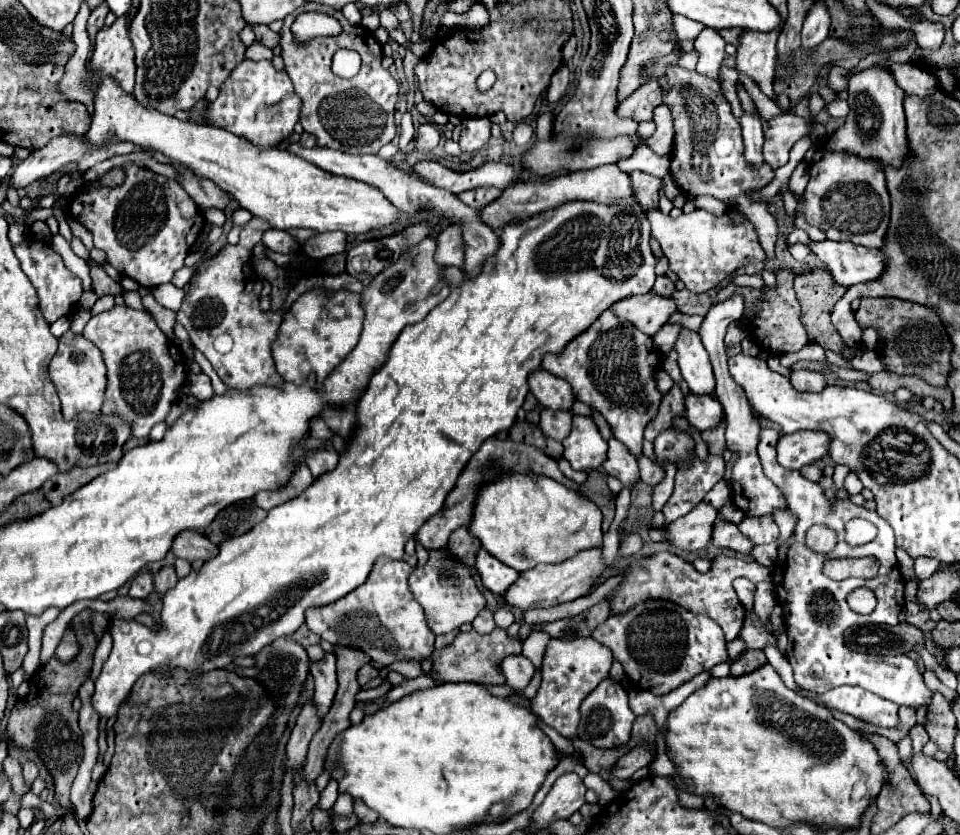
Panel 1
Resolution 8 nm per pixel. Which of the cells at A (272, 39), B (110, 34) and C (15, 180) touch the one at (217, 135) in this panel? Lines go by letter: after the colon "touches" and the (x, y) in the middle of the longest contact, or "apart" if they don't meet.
A: apart
B: touches (110, 76)
C: touches (117, 140)

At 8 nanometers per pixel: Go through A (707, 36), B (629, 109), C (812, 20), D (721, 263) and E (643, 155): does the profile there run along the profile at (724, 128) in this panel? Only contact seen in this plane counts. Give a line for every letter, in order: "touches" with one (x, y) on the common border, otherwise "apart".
A: touches (705, 74)
B: touches (660, 91)
C: apart
D: touches (758, 239)
E: touches (669, 164)

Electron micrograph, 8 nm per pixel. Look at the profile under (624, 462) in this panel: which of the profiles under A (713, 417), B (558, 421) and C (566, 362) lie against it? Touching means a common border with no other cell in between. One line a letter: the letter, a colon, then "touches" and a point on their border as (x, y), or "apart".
A: apart
B: apart
C: touches (630, 452)

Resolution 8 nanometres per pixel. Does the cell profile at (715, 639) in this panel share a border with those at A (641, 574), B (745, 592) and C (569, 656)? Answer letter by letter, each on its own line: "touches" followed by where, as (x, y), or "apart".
A: touches (683, 607)
B: apart
C: touches (604, 644)

